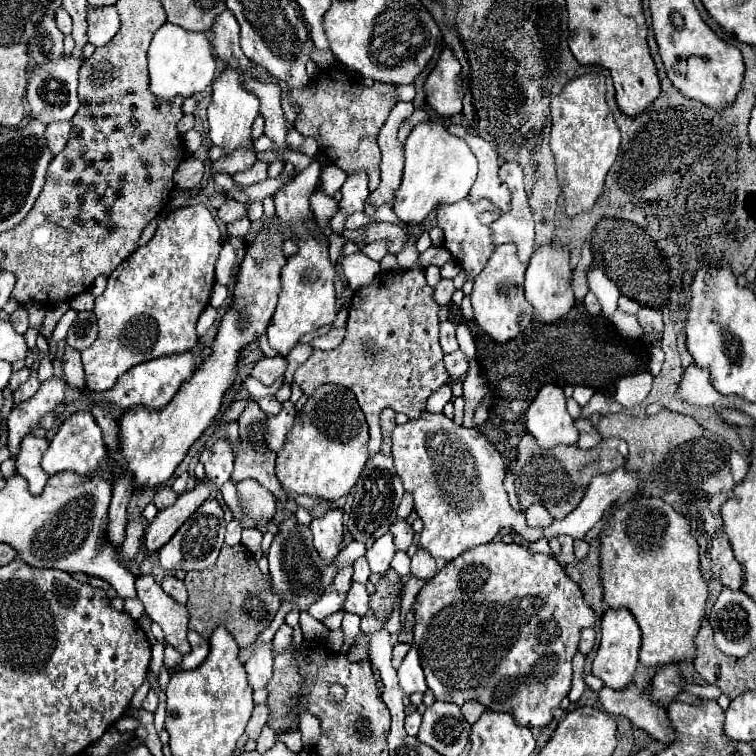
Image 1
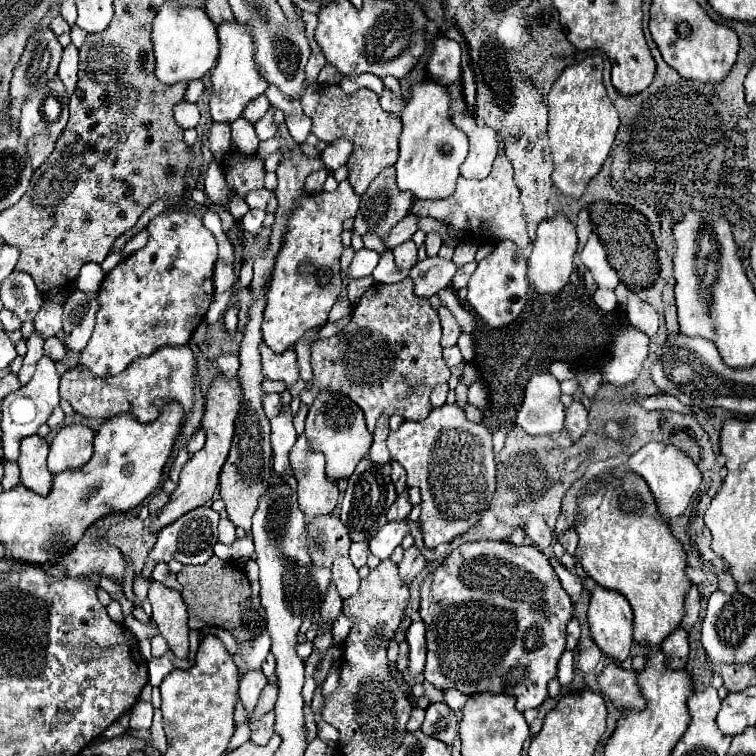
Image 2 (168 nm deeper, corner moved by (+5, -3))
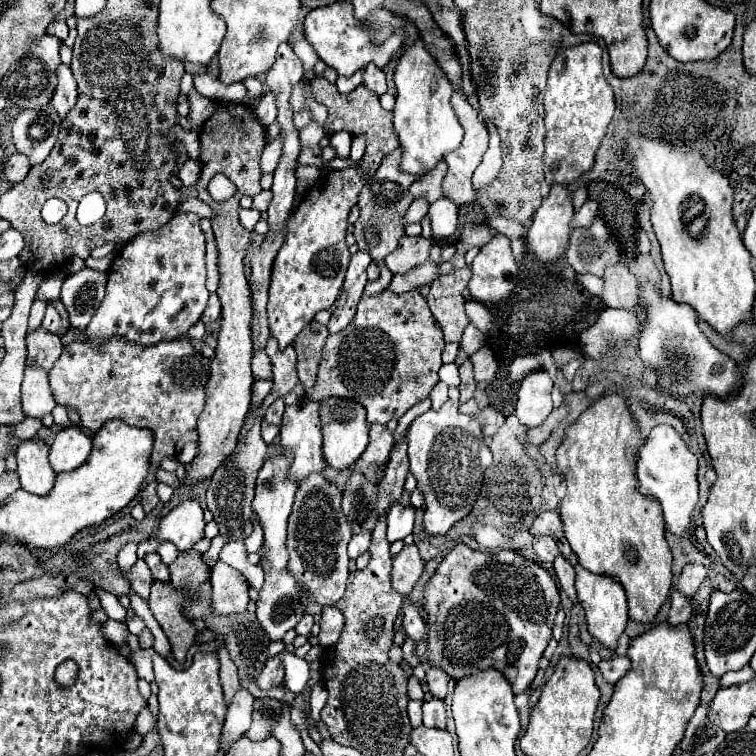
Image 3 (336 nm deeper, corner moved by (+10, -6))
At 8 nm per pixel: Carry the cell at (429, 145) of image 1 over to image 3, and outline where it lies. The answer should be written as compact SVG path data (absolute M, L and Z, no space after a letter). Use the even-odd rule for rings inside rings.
M417 40L411 48L405 50L403 58L397 64L393 80L397 88L393 126L403 150L399 170L421 180L427 172L431 172L439 164L439 160L445 158L445 154L461 146L463 128L449 104L453 88L445 78L443 70L439 68L439 64L435 62L435 58L425 50L421 40Z

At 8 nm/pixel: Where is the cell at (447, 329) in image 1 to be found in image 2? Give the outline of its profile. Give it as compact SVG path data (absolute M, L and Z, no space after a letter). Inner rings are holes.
M440 305L440 309L438 309L438 317L440 317L440 323L442 323L442 347L456 345L458 335L462 333L458 321L454 319L454 315L444 305Z

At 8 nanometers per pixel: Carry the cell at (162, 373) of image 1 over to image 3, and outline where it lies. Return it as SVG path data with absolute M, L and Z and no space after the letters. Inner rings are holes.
M179 338L177 342L159 342L157 346L149 348L133 346L125 340L115 340L113 344L101 346L101 350L93 350L89 342L73 342L67 348L63 348L63 354L49 372L55 402L77 410L85 428L97 432L111 418L119 418L129 426L149 428L155 434L151 466L159 466L159 462L165 456L177 456L187 442L197 442L197 418L203 412L203 388L207 378L209 360L197 354L187 338Z

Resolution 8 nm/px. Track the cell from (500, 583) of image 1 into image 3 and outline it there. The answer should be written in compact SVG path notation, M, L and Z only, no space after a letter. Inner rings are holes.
M457 544L425 584L423 610L427 614L427 662L429 666L443 670L455 682L493 668L509 680L513 694L523 694L529 690L539 670L539 660L551 640L559 604L559 588L539 562L511 550L489 554Z

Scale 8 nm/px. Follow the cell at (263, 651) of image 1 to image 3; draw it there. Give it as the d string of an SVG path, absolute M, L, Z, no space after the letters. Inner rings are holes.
M239 688L229 710L227 710L227 718L223 724L223 734L221 734L221 744L227 746L227 750L233 746L233 742L237 738L241 738L247 728L251 726L251 712L253 712L253 702L255 698L251 696L251 692L247 692L245 688Z

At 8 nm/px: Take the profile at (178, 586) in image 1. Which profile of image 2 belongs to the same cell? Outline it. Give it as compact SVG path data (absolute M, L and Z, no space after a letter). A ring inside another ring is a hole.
M158 563L158 565L154 567L154 571L152 571L152 579L154 579L154 581L160 581L162 585L166 585L166 587L170 587L170 589L182 591L182 587L180 587L176 575L170 573L170 569L168 569L166 563Z

